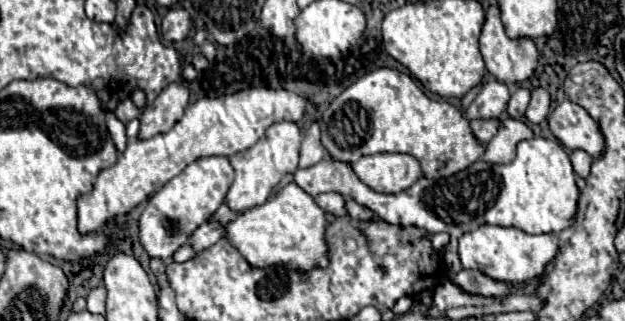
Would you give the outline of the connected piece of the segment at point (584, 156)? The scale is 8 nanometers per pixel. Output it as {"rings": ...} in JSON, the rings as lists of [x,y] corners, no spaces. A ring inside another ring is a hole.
{"rings":[[[573,150],[573,152],[571,152],[571,164],[573,164],[573,170],[575,170],[581,178],[587,178],[587,176],[589,176],[591,162],[593,162],[593,158],[591,158],[585,150]]]}

